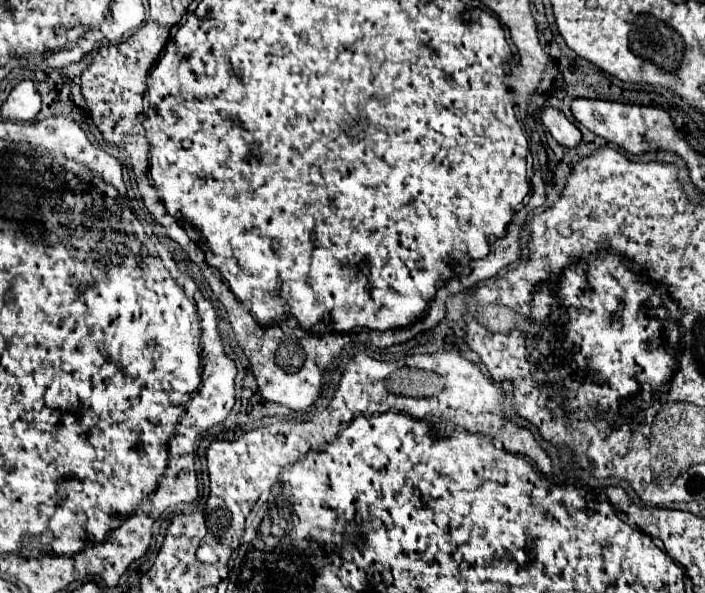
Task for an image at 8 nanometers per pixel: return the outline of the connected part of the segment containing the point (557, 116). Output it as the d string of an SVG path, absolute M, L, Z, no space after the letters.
M543 106L541 108L541 122L559 144L573 148L581 142L581 132L577 130L577 126L571 124L557 108Z

